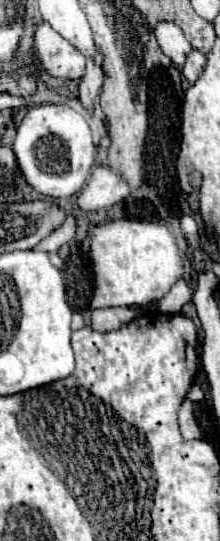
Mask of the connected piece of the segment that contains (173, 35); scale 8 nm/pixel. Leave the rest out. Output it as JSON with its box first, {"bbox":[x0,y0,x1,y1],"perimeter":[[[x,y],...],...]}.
{"bbox":[155,22,191,66],"perimeter":[[[157,22],[155,38],[157,38],[163,54],[169,56],[173,60],[173,64],[177,64],[177,66],[185,64],[185,56],[191,52],[191,44],[175,22]]]}

